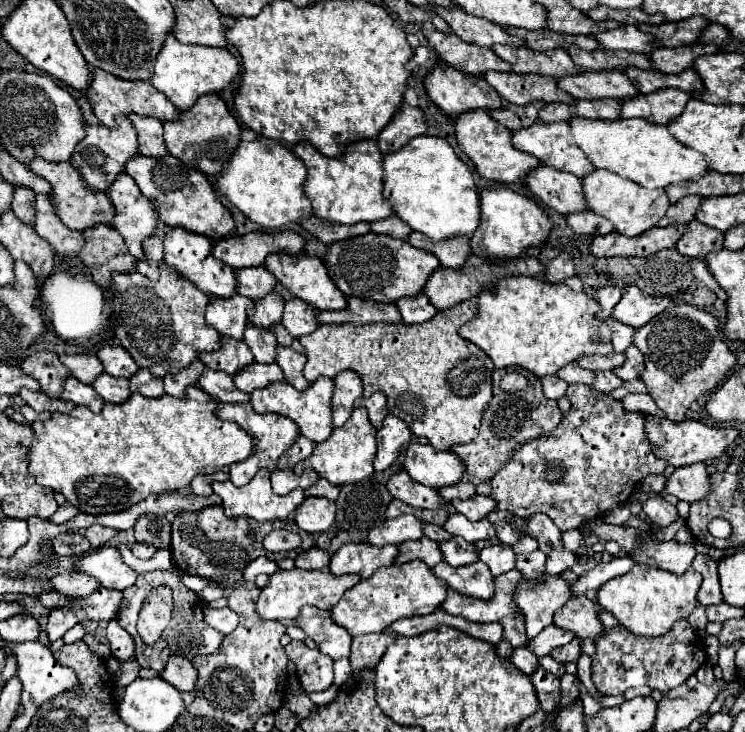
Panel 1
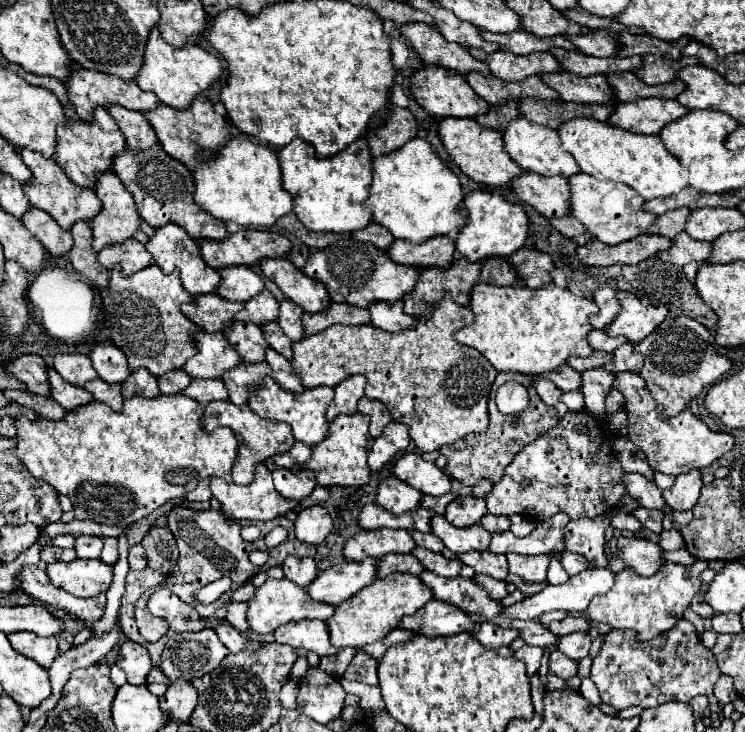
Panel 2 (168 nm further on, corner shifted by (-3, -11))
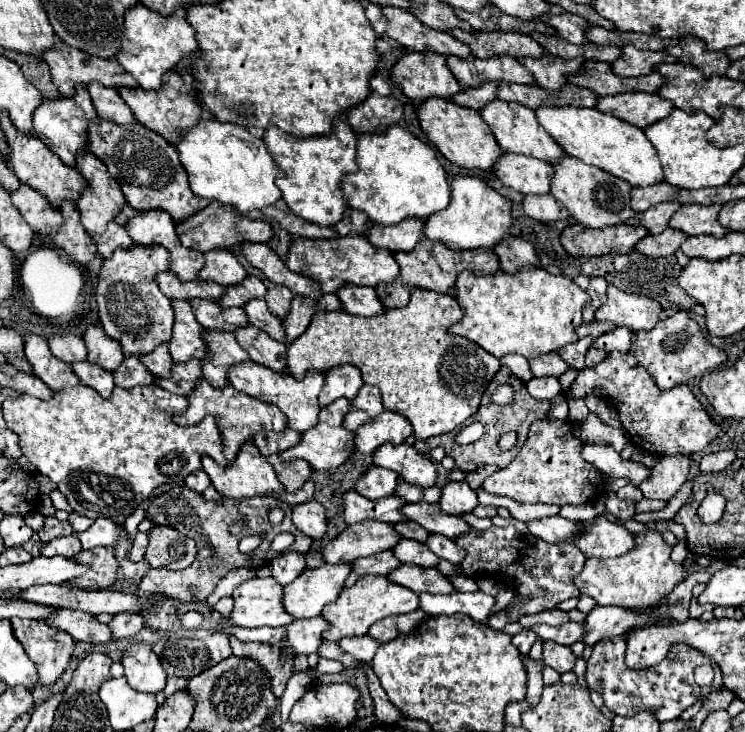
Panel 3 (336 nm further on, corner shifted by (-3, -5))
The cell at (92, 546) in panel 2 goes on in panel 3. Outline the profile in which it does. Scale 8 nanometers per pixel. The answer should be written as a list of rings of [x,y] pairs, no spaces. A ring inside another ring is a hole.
[[[69,535],[69,537],[59,537],[49,541],[47,545],[41,545],[41,555],[45,557],[53,557],[53,555],[61,555],[61,557],[75,557],[83,547],[77,535]]]

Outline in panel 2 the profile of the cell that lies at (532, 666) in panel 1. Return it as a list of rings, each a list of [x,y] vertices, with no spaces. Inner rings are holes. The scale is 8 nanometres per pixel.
[[[523,645],[521,649],[515,651],[515,657],[525,661],[527,665],[527,675],[533,677],[541,665],[541,657],[543,657],[543,647],[531,647],[531,645]]]

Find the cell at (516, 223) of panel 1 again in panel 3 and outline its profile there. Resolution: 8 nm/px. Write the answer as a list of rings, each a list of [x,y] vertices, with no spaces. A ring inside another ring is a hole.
[[[457,175],[451,177],[451,203],[447,209],[435,213],[435,217],[427,219],[427,237],[445,243],[447,247],[461,249],[493,249],[503,241],[511,227],[511,199],[499,195],[495,189],[477,177]]]

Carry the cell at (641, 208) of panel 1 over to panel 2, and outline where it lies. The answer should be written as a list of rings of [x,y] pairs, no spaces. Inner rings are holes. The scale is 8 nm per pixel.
[[[585,173],[571,175],[567,181],[571,187],[569,213],[575,219],[579,219],[579,223],[583,223],[587,231],[591,231],[591,235],[605,245],[619,245],[623,241],[629,241],[633,237],[647,233],[647,227],[657,217],[655,213],[643,211],[643,197],[635,189],[627,187],[625,183],[599,181]]]

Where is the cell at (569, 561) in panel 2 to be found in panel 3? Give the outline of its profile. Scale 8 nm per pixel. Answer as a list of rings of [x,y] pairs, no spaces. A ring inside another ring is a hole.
[[[601,517],[599,521],[593,521],[591,529],[587,529],[575,545],[587,559],[609,559],[631,551],[635,547],[635,537],[625,527]]]

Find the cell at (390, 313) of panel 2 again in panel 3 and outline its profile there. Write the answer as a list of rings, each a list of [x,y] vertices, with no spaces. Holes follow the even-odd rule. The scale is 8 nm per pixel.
[[[347,287],[339,289],[339,299],[343,303],[343,309],[351,315],[363,315],[363,317],[375,317],[383,315],[387,307],[379,299],[377,291],[373,287]]]

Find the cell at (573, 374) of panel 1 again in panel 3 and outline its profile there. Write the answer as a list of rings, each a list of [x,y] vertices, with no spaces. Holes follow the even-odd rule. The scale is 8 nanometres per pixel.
[[[547,353],[543,357],[537,357],[537,359],[531,359],[531,373],[535,377],[545,377],[545,375],[553,375],[553,377],[559,377],[563,375],[569,367],[565,365],[565,361],[557,355],[557,353]]]

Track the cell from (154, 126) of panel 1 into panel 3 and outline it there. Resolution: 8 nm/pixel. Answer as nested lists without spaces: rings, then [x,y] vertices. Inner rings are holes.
[[[95,83],[87,85],[87,89],[89,89],[93,105],[95,105],[101,119],[117,123],[117,125],[129,125],[129,123],[135,121],[135,115],[125,105],[125,101],[121,99],[117,89],[95,85]]]

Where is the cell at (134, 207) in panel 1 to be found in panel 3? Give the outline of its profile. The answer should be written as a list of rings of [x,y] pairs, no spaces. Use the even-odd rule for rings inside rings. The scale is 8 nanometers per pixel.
[[[81,153],[79,157],[77,169],[89,183],[89,191],[85,191],[77,203],[81,223],[89,235],[101,235],[105,225],[115,221],[115,217],[121,213],[127,199],[103,161],[99,161],[93,153]]]

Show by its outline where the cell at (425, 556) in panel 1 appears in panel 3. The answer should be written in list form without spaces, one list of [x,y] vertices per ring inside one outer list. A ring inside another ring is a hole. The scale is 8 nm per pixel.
[[[391,549],[383,553],[375,553],[371,557],[363,557],[359,561],[353,561],[353,571],[347,579],[347,585],[353,585],[363,575],[389,575],[393,569],[397,569],[401,561],[395,557]]]

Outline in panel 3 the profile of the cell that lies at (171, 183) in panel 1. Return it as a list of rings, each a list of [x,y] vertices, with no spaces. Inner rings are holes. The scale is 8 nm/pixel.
[[[101,121],[99,125],[91,125],[89,149],[107,165],[109,173],[119,181],[127,203],[137,211],[161,209],[167,211],[175,223],[183,223],[209,205],[209,201],[195,197],[189,189],[185,167],[179,161],[175,145],[167,143],[155,131],[145,129],[141,123],[115,125],[111,121]]]

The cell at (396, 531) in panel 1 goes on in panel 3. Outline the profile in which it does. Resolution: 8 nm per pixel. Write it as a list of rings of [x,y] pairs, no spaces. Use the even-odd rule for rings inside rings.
[[[363,521],[359,525],[347,527],[337,539],[327,543],[323,557],[327,563],[347,561],[353,563],[359,557],[369,557],[385,549],[393,549],[399,543],[399,533],[393,525]]]

